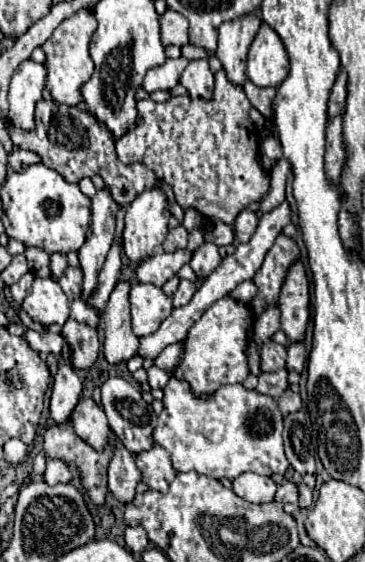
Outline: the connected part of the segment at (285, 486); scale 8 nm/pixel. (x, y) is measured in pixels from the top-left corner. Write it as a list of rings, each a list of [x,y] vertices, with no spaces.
[[[285,480],[279,488],[277,488],[277,494],[275,494],[275,500],[277,502],[297,502],[297,498],[299,498],[299,492],[297,492],[297,486],[293,484],[293,482],[289,482],[289,480]]]

